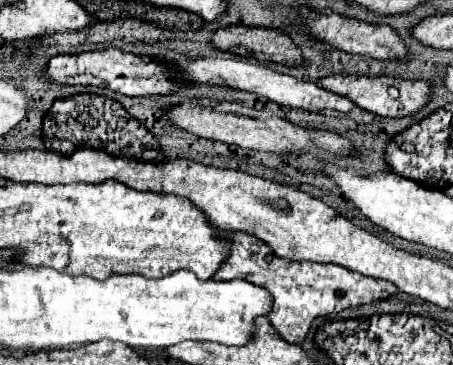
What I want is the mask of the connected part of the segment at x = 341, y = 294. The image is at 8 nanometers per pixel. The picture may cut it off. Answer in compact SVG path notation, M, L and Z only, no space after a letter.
M230 230L218 232L218 242L230 248L230 254L226 262L216 270L216 274L210 278L214 282L224 282L232 278L242 278L252 284L258 284L266 290L270 290L274 308L268 314L270 324L274 324L274 330L286 340L302 344L312 320L316 316L324 314L338 314L344 308L368 304L374 300L382 300L388 296L394 296L398 290L386 280L374 280L362 274L354 274L346 270L344 266L334 264L320 264L320 262L286 262L286 258L278 258L270 246L264 246L254 238L252 234L238 234Z

